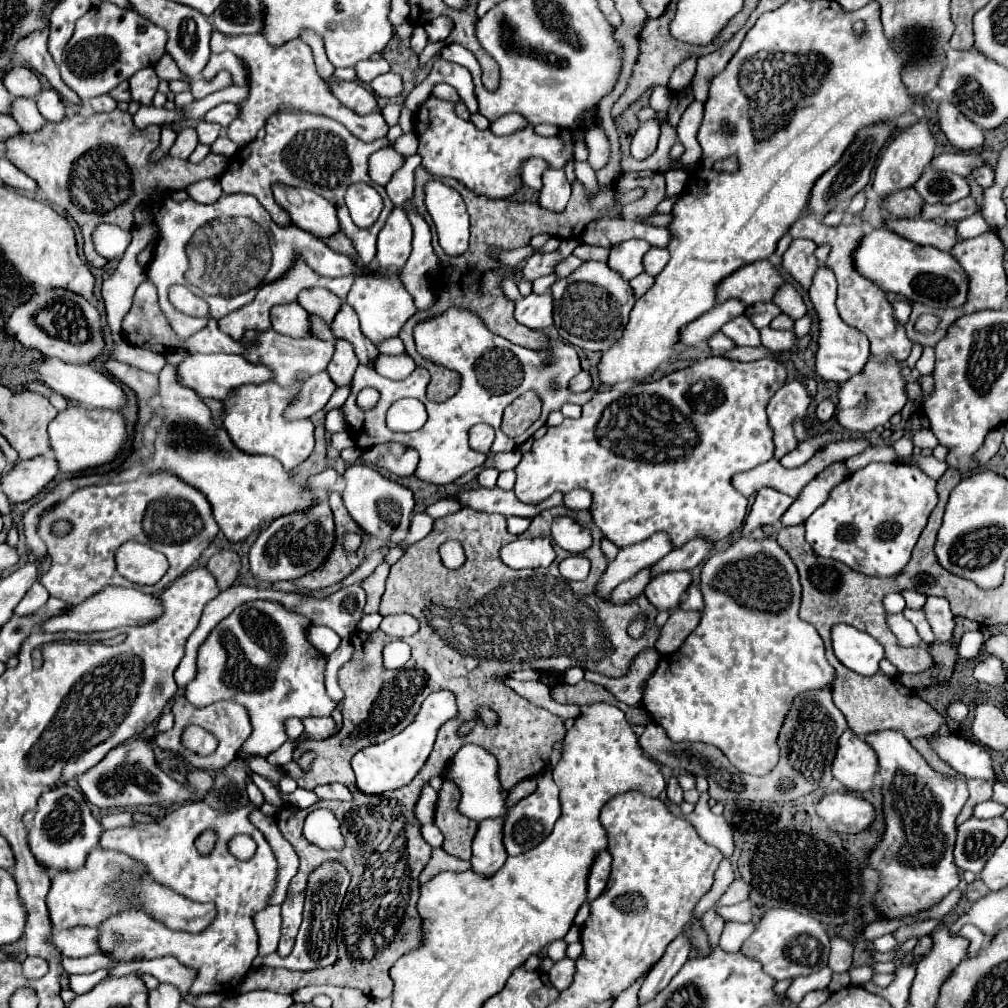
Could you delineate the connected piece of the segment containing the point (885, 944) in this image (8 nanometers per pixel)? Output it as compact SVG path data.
M889 933L889 935L885 935L885 937L879 937L877 941L875 941L875 951L891 951L893 947L897 945L897 939L895 939L895 935L893 933Z

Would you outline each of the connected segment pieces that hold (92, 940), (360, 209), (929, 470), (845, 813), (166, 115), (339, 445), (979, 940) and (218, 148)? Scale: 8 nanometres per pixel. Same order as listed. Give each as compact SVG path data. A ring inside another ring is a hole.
M73 927L53 933L53 943L61 949L65 957L71 959L101 953L97 939L99 939L99 929L95 927Z
M367 183L349 185L347 195L345 195L345 203L349 207L353 223L361 229L371 227L383 209L381 195Z
M913 455L913 459L915 459L915 465L921 467L921 469L931 477L931 479L939 479L939 477L947 471L947 465L941 463L941 461L937 461L933 455L931 455L931 457Z
M833 793L817 803L817 815L837 833L861 833L871 827L875 807L859 795Z
M141 105L139 111L133 115L133 121L139 129L145 129L149 125L169 125L179 119L183 119L179 109L167 111L167 109L157 109L157 107L149 107L149 105Z
M349 431L333 433L333 435L331 435L331 439L329 439L329 443L331 443L331 447L333 447L333 449L337 449L337 451L341 451L341 449L345 449L345 447L355 447L355 443L353 443L353 439L351 439Z
M965 925L965 927L961 929L961 935L969 939L969 949L967 949L967 959L975 957L975 955L979 953L979 949L983 947L983 943L985 943L985 935L983 935L983 933L981 933L981 931L977 929L977 927L973 927L973 925Z
M221 139L221 141L215 141L215 143L211 145L211 151L231 157L231 155L235 155L235 153L239 151L239 145L237 145L235 141L225 141L225 139Z

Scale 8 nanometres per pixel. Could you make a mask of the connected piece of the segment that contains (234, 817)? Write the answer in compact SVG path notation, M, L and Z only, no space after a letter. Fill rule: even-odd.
M185 803L179 809L171 811L167 817L163 817L159 823L149 823L149 825L137 823L135 827L129 827L129 829L107 831L101 837L99 847L123 851L129 857L135 857L137 861L145 863L149 873L159 883L169 885L171 889L177 889L177 893L181 893L193 901L215 903L217 917L215 917L213 925L209 925L209 929L205 929L205 933L191 935L191 933L173 933L171 929L167 929L159 921L153 921L147 913L133 909L133 911L117 913L101 925L101 945L105 945L105 949L113 949L111 955L115 959L151 959L151 957L173 955L175 959L179 959L179 963L183 963L185 967L189 967L197 973L195 981L189 989L191 995L203 995L203 993L227 993L227 995L231 995L231 993L235 993L237 985L245 979L245 975L251 969L253 959L257 957L257 931L253 925L253 915L267 907L269 897L273 895L275 885L277 885L277 859L275 859L269 843L265 841L263 833L249 821L249 813L253 809L259 809L259 807L253 803L247 803L245 807L239 807L235 811L217 811L217 809L211 809L207 803ZM207 829L213 829L217 833L217 841L215 841L215 847L209 853L209 857L201 855L195 847L195 839ZM237 833L247 833L257 841L257 851L249 861L235 859L227 849L229 837L233 837Z

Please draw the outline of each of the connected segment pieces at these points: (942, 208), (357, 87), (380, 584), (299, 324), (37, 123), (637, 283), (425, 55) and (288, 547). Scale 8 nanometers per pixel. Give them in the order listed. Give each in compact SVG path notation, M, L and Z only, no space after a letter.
M969 195L969 197L965 197L965 199L957 201L957 203L951 203L951 205L943 205L943 203L925 205L921 217L923 219L937 219L937 217L941 217L941 219L947 219L949 223L953 223L953 221L961 221L965 217L971 217L977 211L979 211L979 205Z
M331 77L329 87L335 93L335 97L345 107L355 111L357 115L369 115L369 113L373 113L377 109L377 101L375 101L373 93L367 87L363 87L359 81L347 83L347 81L341 81L337 77Z
M381 563L367 579L361 581L361 587L367 593L367 605L365 605L365 613L377 613L379 611L379 599L381 593L385 591L385 579L389 575L389 565Z
M279 305L273 309L273 329L287 337L307 337L311 331L309 313L299 305Z
M13 99L11 115L21 125L21 131L25 133L35 133L47 123L47 119L39 113L37 103L33 99Z
M641 273L641 275L637 275L635 279L629 281L629 285L633 287L633 291L635 291L637 297L641 297L647 289L651 289L653 283L655 283L655 277L651 277L651 275L647 275L647 273Z
M445 42L429 43L423 52L419 55L419 64L424 66L437 52L439 52L444 46Z
M327 499L317 501L313 509L305 513L291 513L275 519L265 531L259 533L257 541L251 545L249 563L255 581L273 585L277 581L293 581L307 573L319 569L331 555L335 545L335 523Z

